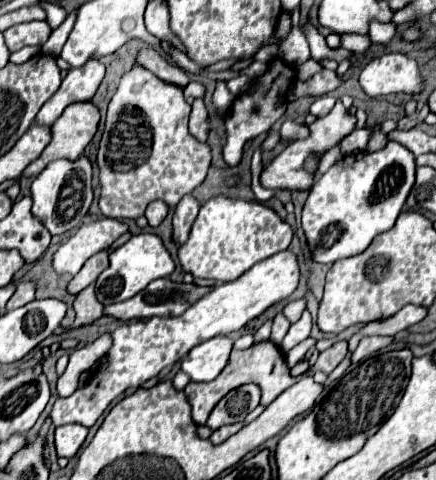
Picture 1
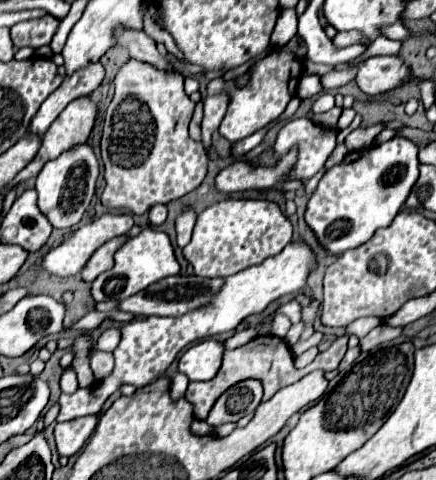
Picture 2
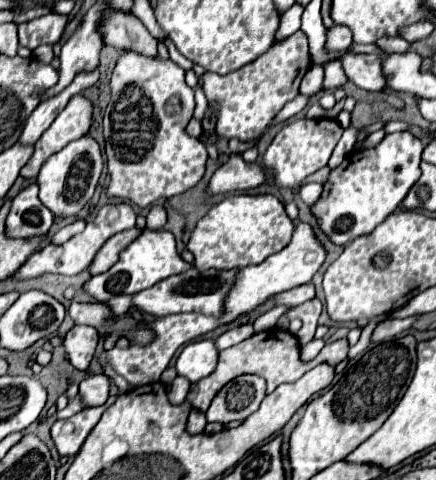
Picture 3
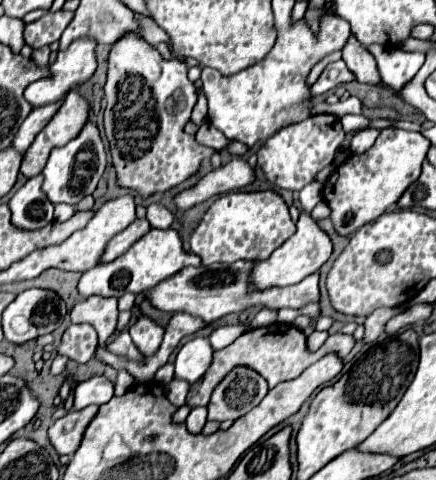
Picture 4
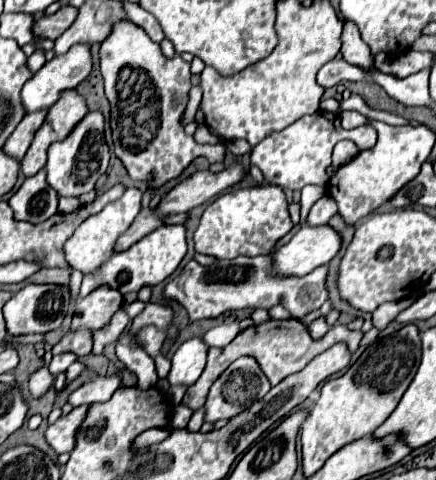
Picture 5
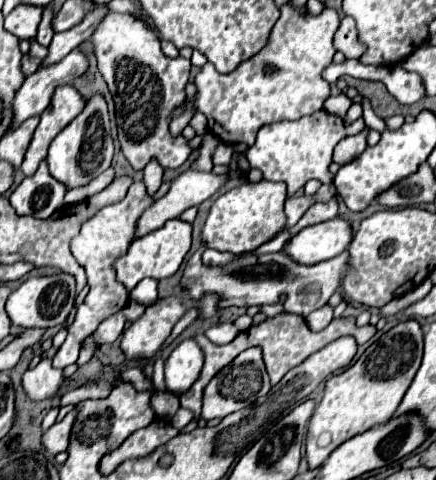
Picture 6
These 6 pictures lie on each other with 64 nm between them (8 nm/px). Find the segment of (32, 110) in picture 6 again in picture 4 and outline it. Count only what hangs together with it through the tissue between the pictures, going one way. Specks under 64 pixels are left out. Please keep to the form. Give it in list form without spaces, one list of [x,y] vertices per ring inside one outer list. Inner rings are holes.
[[[80,38],[74,40],[64,52],[58,52],[58,58],[48,66],[50,76],[28,84],[24,90],[24,98],[32,104],[32,108],[58,102],[72,88],[84,84],[96,70],[94,48],[94,40]]]

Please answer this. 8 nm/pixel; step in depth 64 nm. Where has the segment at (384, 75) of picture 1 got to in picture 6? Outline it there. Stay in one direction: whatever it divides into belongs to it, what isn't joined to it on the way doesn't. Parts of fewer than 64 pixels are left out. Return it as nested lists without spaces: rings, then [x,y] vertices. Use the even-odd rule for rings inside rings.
[[[344,16],[340,20],[340,28],[334,34],[334,48],[342,52],[346,58],[360,58],[360,52],[364,52],[358,44],[356,26],[350,16]]]

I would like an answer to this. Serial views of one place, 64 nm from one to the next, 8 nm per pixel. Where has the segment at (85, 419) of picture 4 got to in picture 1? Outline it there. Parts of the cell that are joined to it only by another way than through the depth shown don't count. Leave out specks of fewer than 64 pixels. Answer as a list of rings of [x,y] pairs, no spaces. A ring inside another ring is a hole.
[[[66,424],[56,428],[56,452],[58,456],[72,458],[88,436],[88,428],[82,424]]]

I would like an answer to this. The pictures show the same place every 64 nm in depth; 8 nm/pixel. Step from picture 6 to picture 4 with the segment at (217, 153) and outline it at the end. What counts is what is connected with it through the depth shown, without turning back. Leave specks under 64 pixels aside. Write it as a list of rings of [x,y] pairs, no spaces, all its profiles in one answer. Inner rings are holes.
[[[128,32],[110,46],[108,80],[104,86],[108,102],[104,130],[110,140],[112,164],[118,172],[120,186],[132,188],[144,198],[166,192],[194,174],[203,159],[216,153],[184,132],[184,124],[190,120],[197,102],[196,91],[188,80],[186,62],[178,58],[164,60],[138,32]]]

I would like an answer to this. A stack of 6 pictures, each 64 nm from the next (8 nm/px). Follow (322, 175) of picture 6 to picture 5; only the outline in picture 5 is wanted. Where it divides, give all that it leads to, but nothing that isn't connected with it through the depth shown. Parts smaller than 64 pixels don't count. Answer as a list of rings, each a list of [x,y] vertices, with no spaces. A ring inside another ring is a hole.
[[[318,110],[316,114],[304,116],[296,120],[294,124],[286,126],[284,130],[270,132],[264,140],[260,140],[252,152],[250,152],[250,164],[258,166],[270,184],[280,184],[284,188],[292,190],[302,190],[306,184],[318,184],[326,186],[330,176],[326,174],[326,168],[330,166],[332,158],[332,148],[336,142],[352,138],[360,150],[366,150],[376,144],[376,130],[370,126],[358,126],[352,130],[344,130],[340,126],[340,116],[338,114],[328,114]],[[288,146],[288,148],[286,148]],[[282,170],[282,174],[278,174]]]

